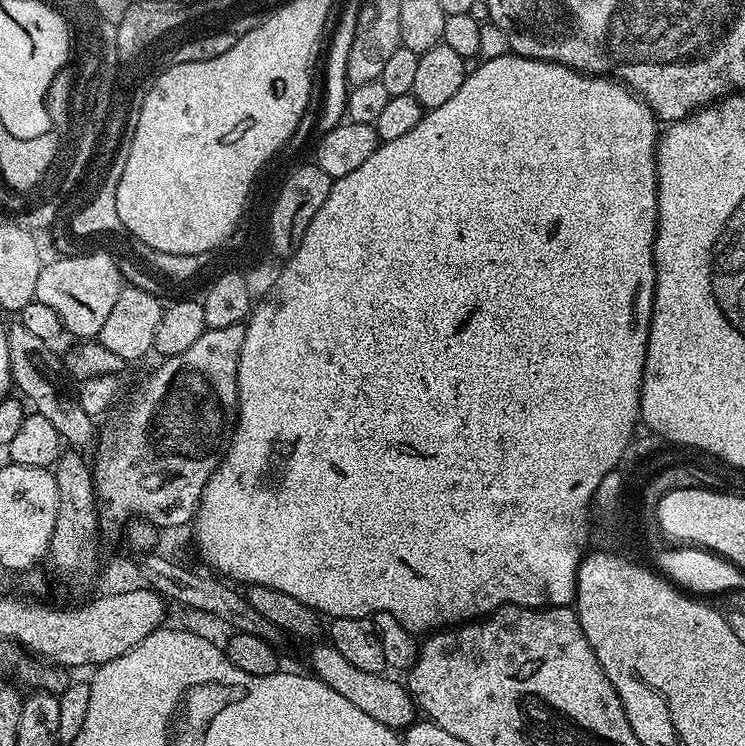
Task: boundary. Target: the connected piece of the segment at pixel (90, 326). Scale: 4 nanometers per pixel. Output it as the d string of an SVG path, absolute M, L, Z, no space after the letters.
M92 252L89 256L68 256L65 260L53 259L38 274L36 299L58 314L64 324L64 332L72 338L99 337L102 325L118 302L122 287L120 268L104 252Z

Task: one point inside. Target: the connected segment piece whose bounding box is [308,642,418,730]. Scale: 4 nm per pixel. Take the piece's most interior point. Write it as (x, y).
(387, 701)

